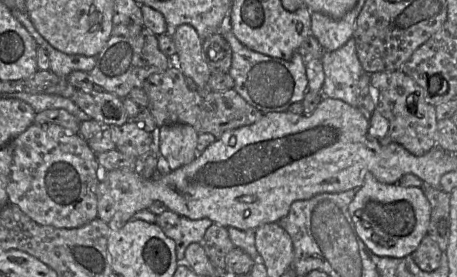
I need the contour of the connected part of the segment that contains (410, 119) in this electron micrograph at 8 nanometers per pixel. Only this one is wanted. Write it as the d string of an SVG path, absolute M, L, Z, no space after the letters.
M380 71L371 76L371 85L378 91L375 110L389 122L389 131L380 144L398 143L416 156L422 156L437 146L436 106L427 103L423 89L402 71Z

